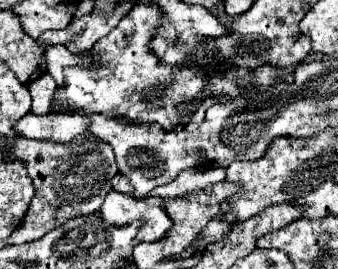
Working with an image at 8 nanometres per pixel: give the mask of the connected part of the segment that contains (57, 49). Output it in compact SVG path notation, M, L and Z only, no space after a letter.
M49 46L45 52L45 62L47 62L47 72L55 78L57 84L63 84L63 68L73 66L73 64L87 64L89 54L81 56L71 56L65 46Z

